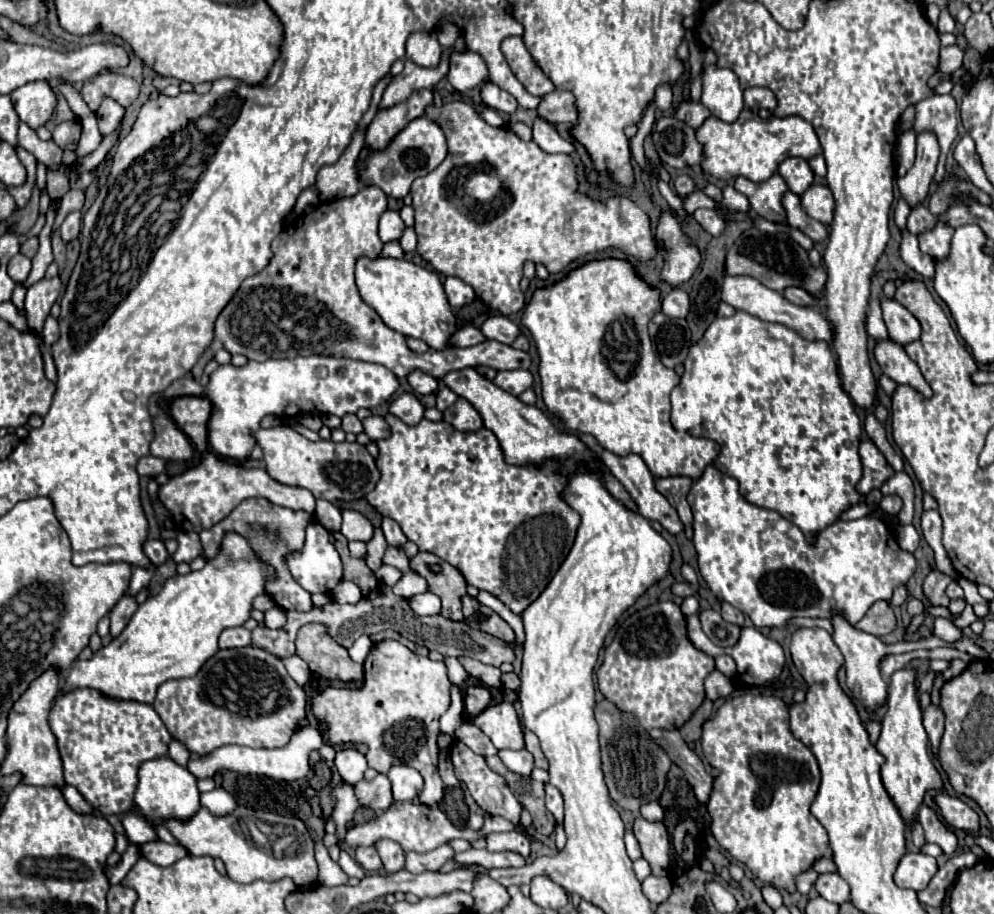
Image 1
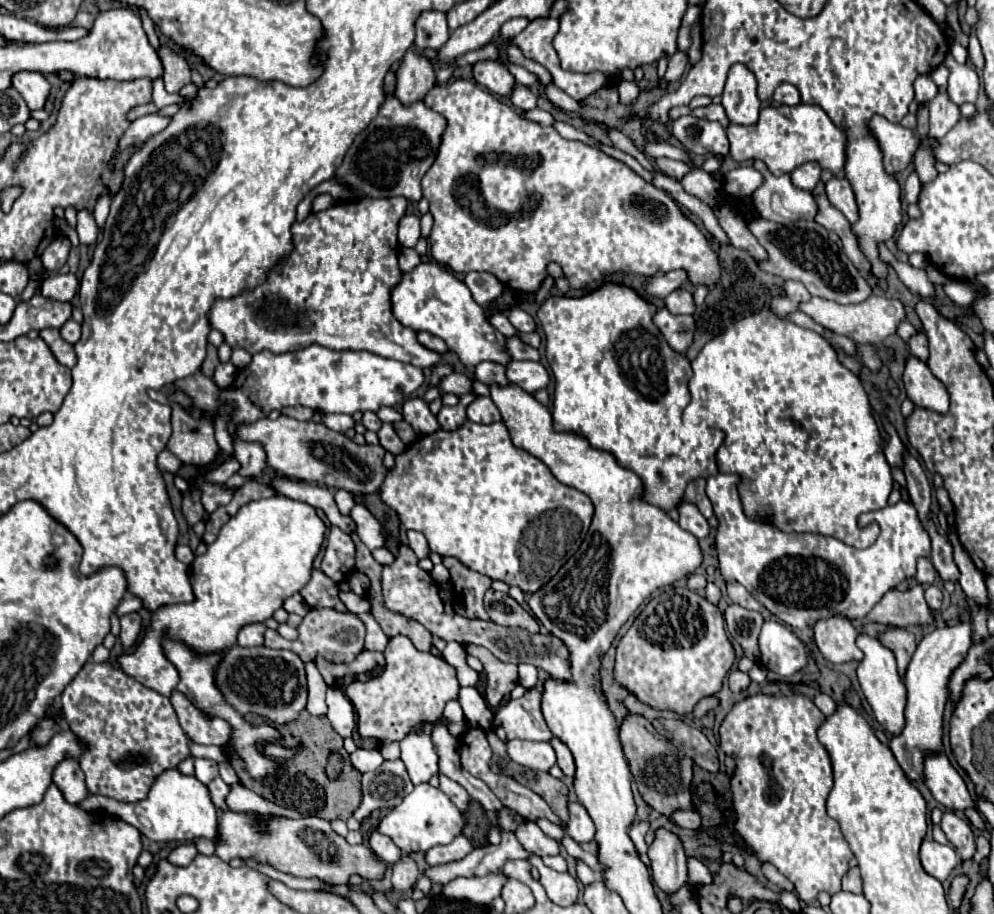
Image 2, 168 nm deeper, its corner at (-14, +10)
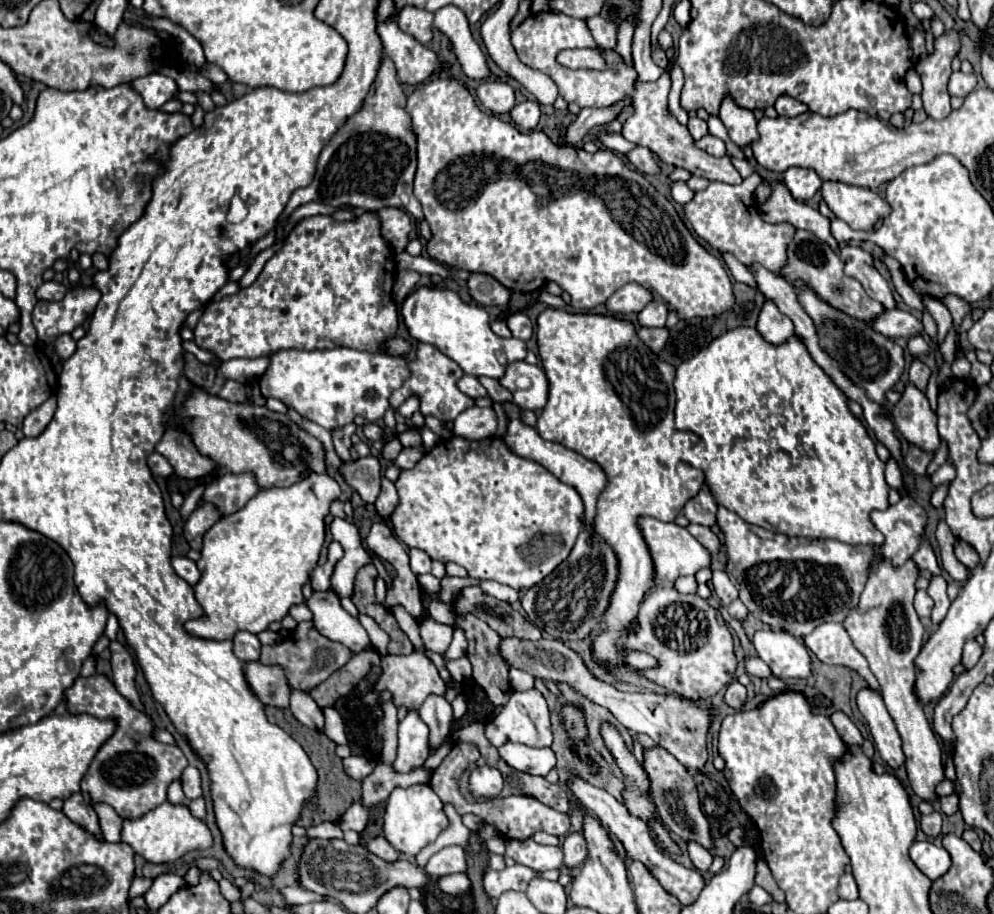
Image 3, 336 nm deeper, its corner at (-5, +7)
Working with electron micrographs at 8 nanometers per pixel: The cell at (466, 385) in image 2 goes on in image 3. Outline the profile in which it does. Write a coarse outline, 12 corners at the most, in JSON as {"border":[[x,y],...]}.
{"border":[[463,375],[457,381],[461,393],[471,399],[485,397],[487,391],[477,377]]}

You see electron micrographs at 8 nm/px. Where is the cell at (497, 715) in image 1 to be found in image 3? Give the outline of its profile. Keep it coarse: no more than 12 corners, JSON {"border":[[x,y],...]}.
{"border":[[537,689],[513,693],[485,725],[507,741],[549,747],[549,709]]}

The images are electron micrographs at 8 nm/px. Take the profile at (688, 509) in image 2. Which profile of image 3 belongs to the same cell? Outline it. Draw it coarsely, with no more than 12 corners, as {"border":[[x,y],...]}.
{"border":[[695,523],[685,527],[705,549],[721,547],[717,535],[709,527]]}

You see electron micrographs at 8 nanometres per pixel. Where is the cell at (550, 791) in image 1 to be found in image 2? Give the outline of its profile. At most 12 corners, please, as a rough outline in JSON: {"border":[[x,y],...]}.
{"border":[[570,802],[566,834],[578,844],[592,842],[592,818],[582,804]]}

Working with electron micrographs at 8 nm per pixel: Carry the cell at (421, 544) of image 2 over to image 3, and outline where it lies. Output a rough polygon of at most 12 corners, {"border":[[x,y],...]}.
{"border":[[409,549],[415,573],[431,571],[431,557],[425,551]]}

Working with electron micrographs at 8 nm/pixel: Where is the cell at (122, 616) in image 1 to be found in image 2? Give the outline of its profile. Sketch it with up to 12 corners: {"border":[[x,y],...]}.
{"border":[[138,612],[120,618],[120,642],[130,650],[142,630]]}

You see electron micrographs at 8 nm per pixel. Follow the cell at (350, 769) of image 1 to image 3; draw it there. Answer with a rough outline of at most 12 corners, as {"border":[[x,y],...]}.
{"border":[[345,757],[345,773],[363,779],[375,769],[365,757]]}

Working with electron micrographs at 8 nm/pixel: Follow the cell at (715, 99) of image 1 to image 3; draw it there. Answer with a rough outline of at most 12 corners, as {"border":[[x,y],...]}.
{"border":[[731,97],[721,101],[719,117],[737,147],[759,139],[753,111]]}

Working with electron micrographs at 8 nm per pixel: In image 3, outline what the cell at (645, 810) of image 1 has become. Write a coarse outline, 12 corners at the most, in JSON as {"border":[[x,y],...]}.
{"border":[[687,841],[695,869],[705,873],[713,855],[697,841]]}

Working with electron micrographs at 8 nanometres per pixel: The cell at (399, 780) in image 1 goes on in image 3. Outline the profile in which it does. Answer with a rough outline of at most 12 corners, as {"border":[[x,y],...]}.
{"border":[[419,713],[399,723],[395,771],[409,773],[429,757],[429,727]]}

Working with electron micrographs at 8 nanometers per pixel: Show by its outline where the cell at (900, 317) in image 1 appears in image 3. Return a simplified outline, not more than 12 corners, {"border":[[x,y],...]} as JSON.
{"border":[[919,357],[909,365],[909,379],[925,391],[931,369]]}

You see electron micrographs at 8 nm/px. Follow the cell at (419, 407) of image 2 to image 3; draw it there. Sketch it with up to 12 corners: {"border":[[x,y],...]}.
{"border":[[415,425],[399,435],[403,447],[421,445],[421,433]]}

